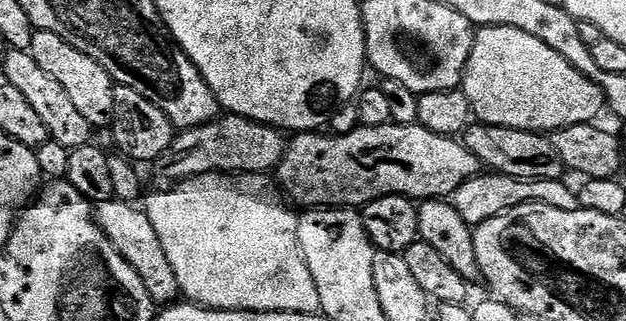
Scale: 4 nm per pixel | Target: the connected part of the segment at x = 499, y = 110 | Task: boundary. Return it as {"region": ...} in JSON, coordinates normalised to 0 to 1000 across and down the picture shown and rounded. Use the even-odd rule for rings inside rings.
{"region":[[[802,78],[760,93],[740,287],[764,380],[853,408],[888,408],[907,389],[952,380],[970,327],[955,265],[912,209],[893,159],[880,159],[874,134],[842,109],[842,97]]]}

